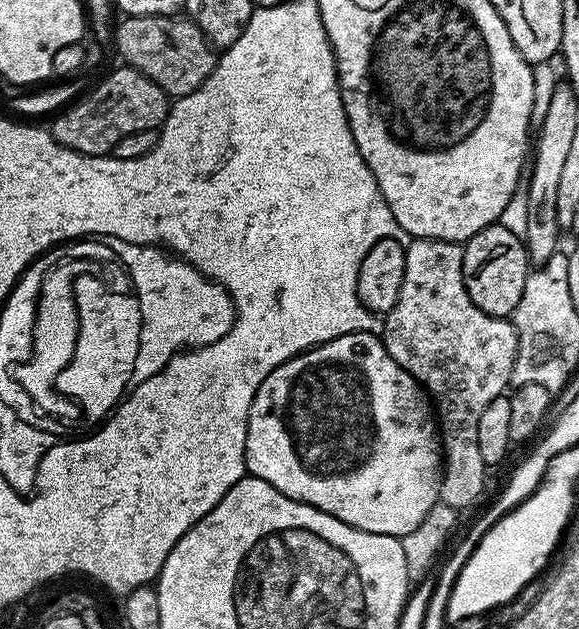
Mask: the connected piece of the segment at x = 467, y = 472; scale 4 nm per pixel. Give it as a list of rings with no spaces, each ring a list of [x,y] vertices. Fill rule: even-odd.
[[[413,238],[405,244],[405,269],[399,298],[390,312],[384,313],[379,333],[385,342],[387,354],[417,379],[418,384],[431,397],[439,425],[443,471],[441,474],[440,503],[456,510],[469,508],[485,488],[487,465],[479,454],[479,418],[495,398],[506,395],[513,378],[517,357],[517,332],[512,319],[488,316],[471,302],[463,282],[463,247],[446,240]]]

